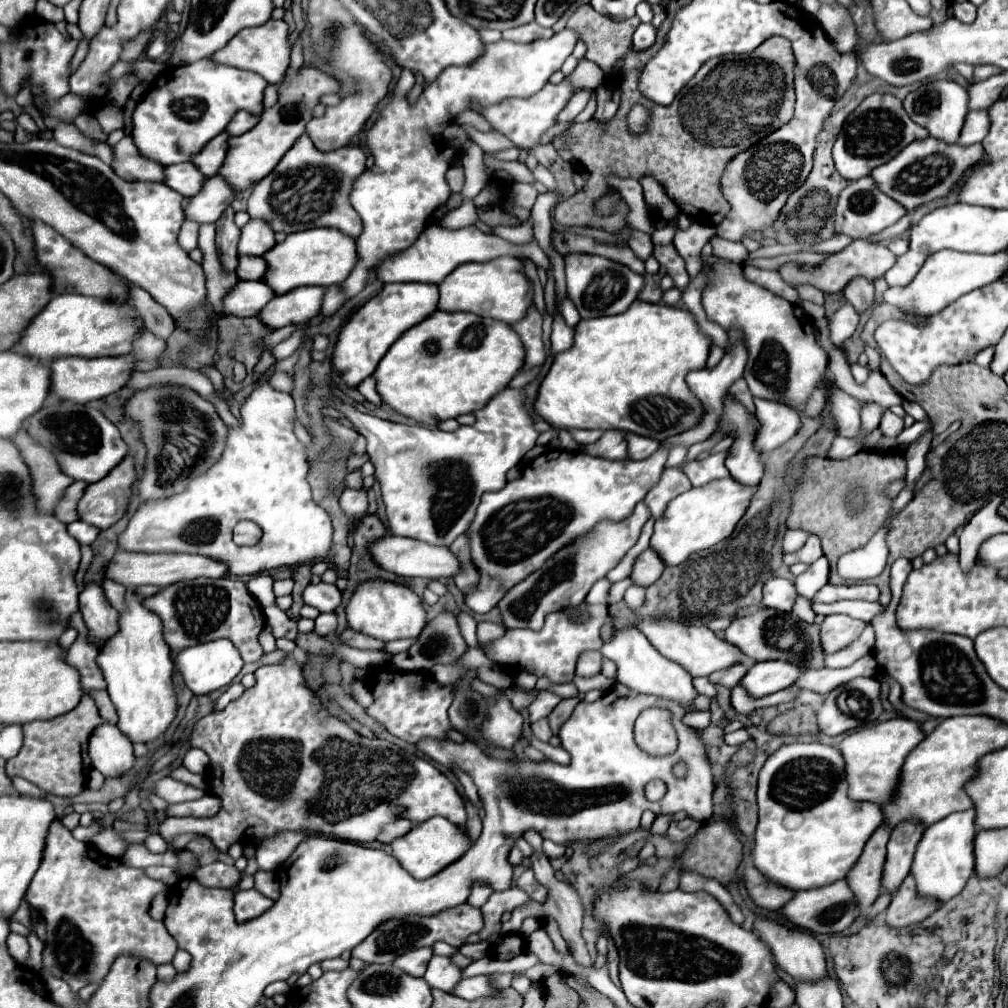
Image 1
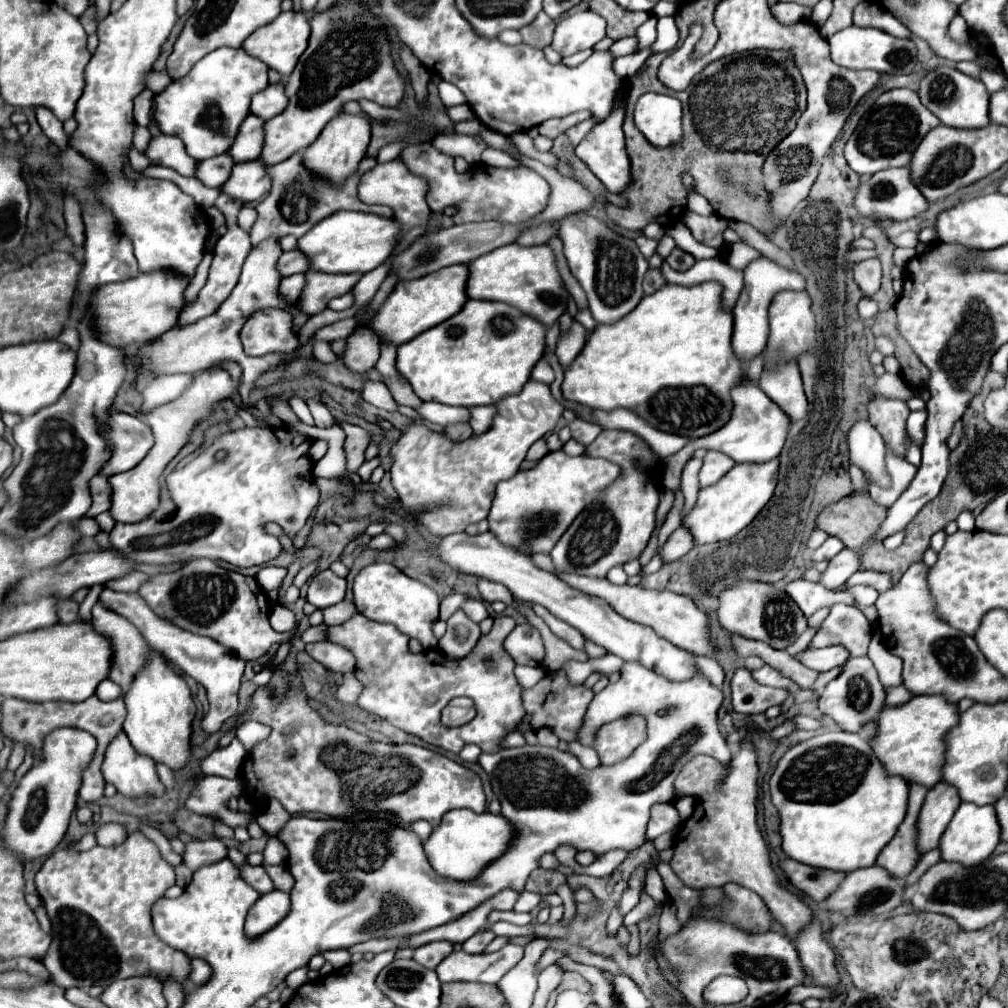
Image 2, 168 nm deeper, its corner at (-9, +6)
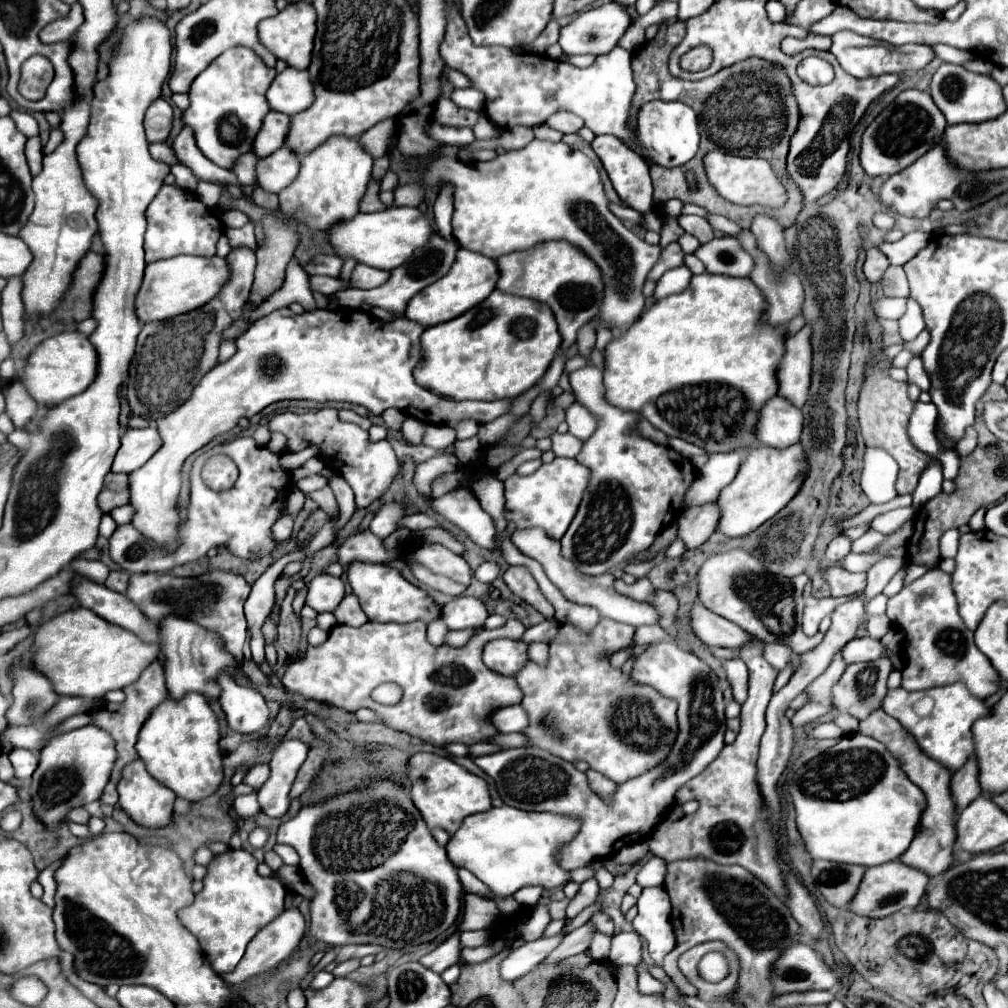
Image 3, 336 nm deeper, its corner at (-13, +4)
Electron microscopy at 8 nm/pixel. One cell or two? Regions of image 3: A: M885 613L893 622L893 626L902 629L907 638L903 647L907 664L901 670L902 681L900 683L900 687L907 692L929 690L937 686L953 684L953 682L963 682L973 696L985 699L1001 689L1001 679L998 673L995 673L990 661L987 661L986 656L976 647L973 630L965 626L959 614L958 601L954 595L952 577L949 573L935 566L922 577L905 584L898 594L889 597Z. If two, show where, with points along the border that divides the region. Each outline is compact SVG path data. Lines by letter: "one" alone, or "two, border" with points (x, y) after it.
A: one

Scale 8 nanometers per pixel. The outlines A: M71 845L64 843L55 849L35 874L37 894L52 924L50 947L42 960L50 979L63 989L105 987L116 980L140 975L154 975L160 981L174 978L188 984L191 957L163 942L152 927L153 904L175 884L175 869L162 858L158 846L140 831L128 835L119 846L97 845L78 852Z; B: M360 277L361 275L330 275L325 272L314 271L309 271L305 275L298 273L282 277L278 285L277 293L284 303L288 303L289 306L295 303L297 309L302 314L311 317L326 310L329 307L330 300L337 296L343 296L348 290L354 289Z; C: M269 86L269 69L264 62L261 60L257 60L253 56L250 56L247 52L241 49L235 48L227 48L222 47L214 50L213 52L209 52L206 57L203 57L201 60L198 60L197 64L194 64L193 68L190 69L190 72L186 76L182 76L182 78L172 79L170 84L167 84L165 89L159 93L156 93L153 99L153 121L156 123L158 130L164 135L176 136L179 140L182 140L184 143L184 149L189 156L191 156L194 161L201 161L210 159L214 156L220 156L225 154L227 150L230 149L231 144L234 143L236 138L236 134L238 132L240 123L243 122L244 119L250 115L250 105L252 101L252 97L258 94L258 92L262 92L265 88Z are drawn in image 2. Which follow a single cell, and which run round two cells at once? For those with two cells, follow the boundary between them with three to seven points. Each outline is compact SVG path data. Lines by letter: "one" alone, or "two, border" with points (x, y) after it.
A: one
B: two, border (305, 275), (304, 283), (296, 302)
C: one

